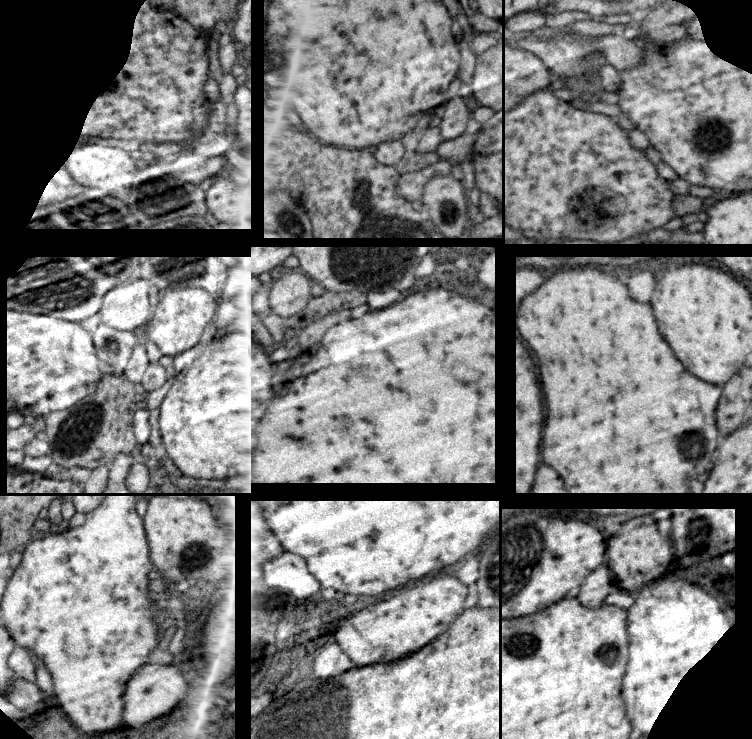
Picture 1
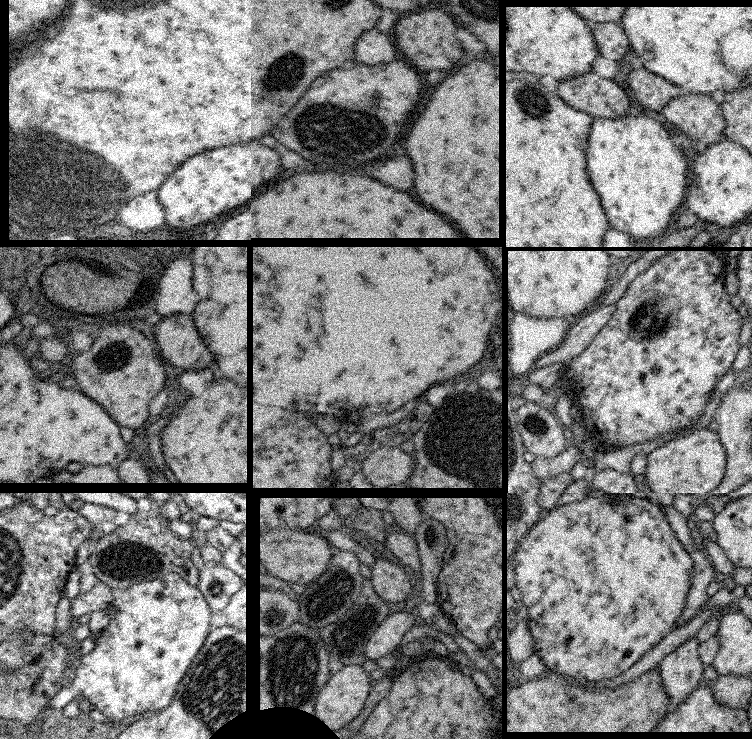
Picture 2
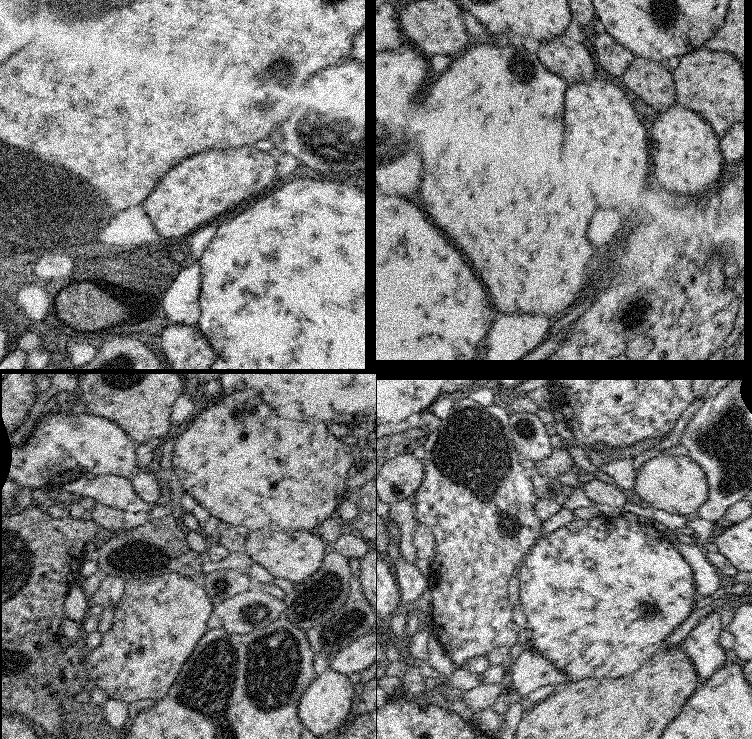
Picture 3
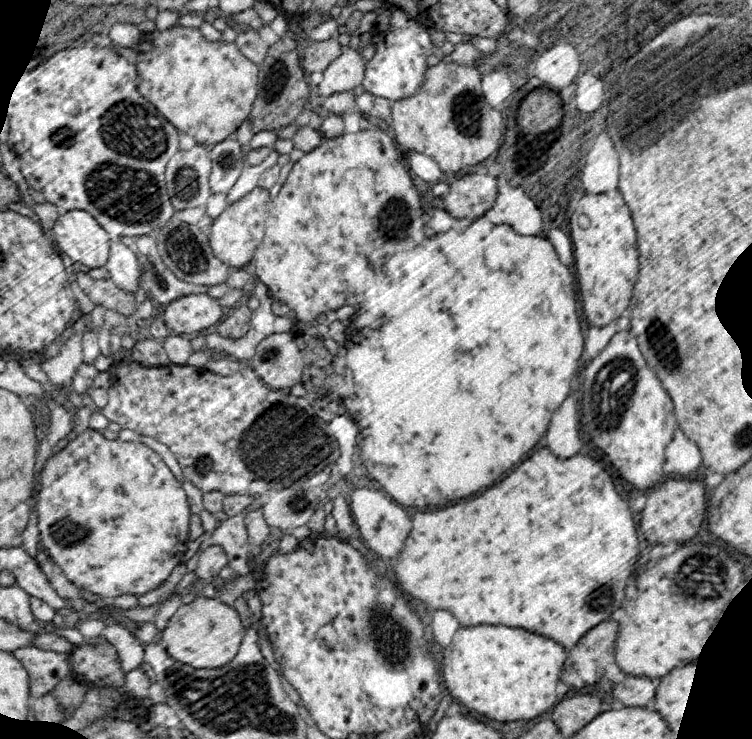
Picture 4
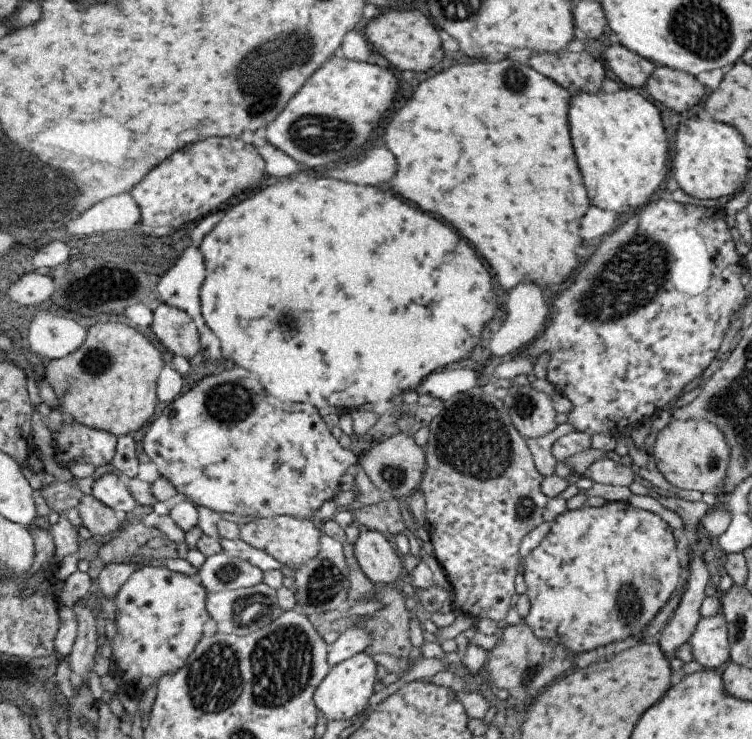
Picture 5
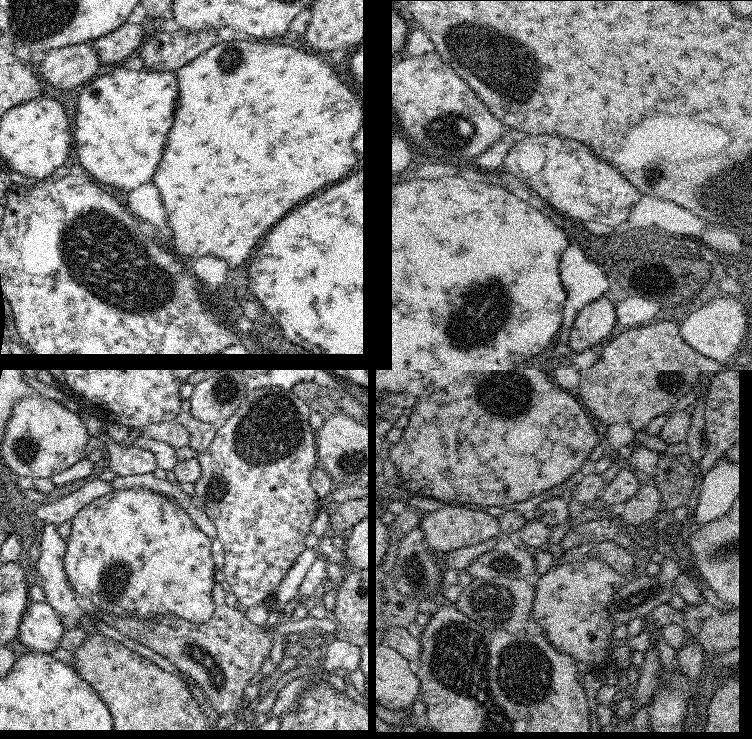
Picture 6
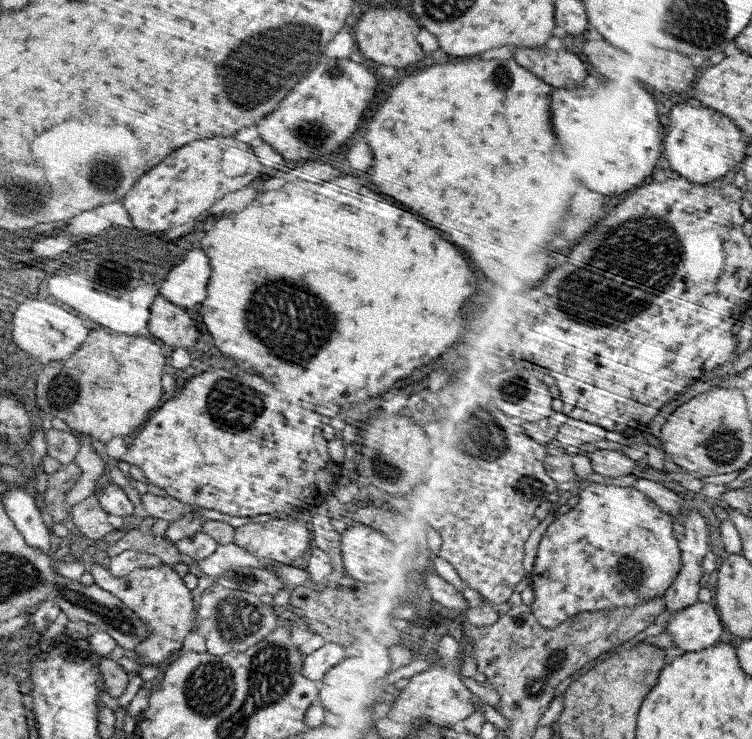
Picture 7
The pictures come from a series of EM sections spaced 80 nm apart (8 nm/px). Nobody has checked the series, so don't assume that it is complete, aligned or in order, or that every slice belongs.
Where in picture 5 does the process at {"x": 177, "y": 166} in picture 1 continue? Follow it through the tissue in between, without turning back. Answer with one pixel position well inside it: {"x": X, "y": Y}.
{"x": 356, "y": 641}

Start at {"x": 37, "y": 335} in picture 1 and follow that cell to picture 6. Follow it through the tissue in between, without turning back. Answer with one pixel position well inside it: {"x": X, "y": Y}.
{"x": 570, "y": 602}

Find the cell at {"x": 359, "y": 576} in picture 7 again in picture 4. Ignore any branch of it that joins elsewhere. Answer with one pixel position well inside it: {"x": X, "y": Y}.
{"x": 185, "y": 314}

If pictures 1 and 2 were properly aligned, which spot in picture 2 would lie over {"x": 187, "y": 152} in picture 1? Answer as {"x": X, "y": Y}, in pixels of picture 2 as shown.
{"x": 404, "y": 645}

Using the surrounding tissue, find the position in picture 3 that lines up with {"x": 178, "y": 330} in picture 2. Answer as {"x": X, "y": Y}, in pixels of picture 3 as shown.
{"x": 186, "y": 344}

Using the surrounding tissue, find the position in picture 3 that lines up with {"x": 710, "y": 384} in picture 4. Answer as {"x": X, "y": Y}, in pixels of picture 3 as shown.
{"x": 282, "y": 34}

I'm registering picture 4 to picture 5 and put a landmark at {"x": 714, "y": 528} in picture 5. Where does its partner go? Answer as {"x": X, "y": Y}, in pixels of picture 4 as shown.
{"x": 119, "y": 637}

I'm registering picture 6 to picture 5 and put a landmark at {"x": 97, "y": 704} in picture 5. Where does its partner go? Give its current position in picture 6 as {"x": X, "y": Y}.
{"x": 640, "y": 697}

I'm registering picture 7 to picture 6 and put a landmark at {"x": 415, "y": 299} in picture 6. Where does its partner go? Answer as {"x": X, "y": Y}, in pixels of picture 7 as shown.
{"x": 348, "y": 304}

